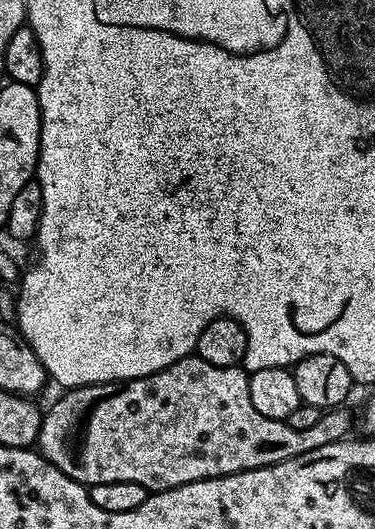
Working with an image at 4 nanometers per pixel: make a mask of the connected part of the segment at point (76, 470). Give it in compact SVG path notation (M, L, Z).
M191 354L175 361L167 369L163 369L154 375L139 377L138 379L126 379L124 383L96 383L90 387L75 387L64 392L62 399L57 399L50 405L41 417L41 428L37 434L36 446L45 459L55 465L67 477L71 477L77 483L84 483L94 487L107 481L135 481L135 485L143 485L150 493L166 491L179 485L187 485L191 481L200 479L218 479L224 475L234 475L240 471L250 471L256 467L275 465L279 461L287 461L291 457L299 457L303 453L311 453L311 449L323 449L328 443L340 443L350 434L349 426L354 426L355 419L349 416L348 406L342 405L336 409L329 409L322 414L315 425L307 429L291 429L291 425L283 419L263 417L255 405L251 405L251 389L249 388L249 375L240 366L216 367L211 361L203 361L198 355Z

